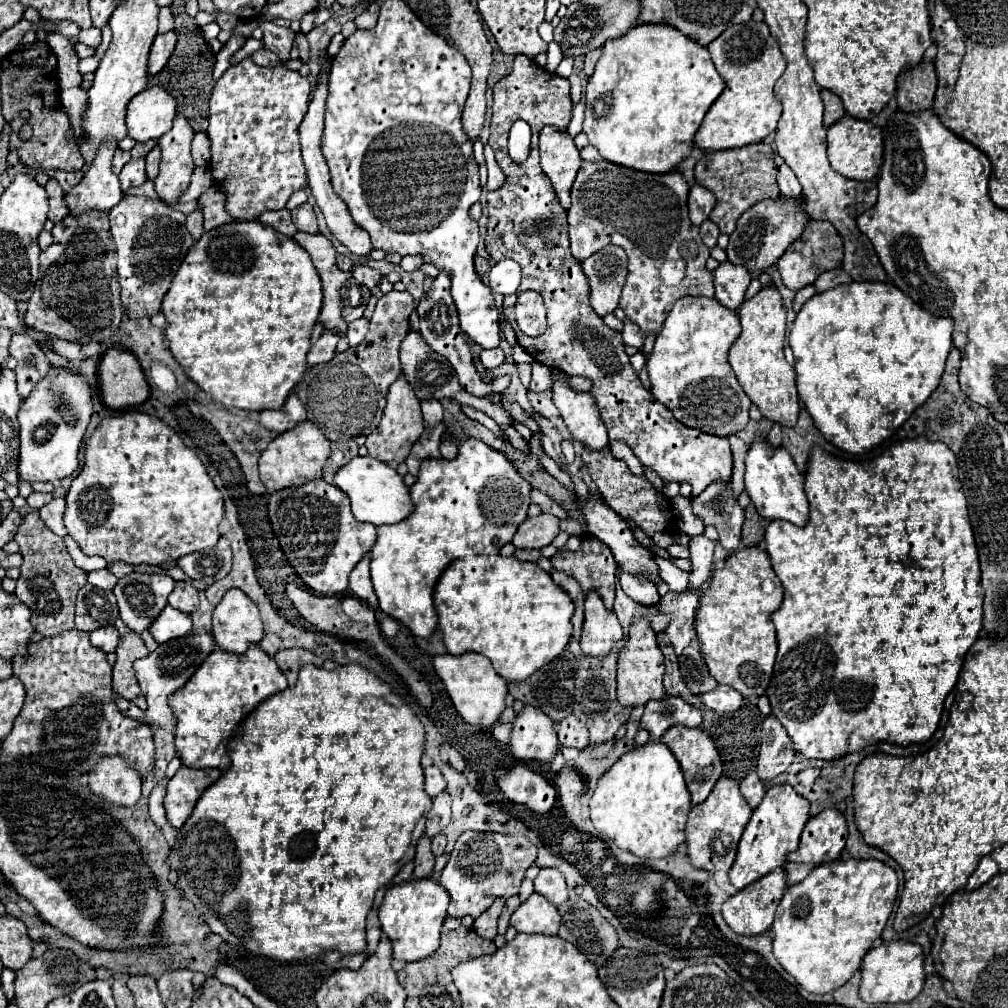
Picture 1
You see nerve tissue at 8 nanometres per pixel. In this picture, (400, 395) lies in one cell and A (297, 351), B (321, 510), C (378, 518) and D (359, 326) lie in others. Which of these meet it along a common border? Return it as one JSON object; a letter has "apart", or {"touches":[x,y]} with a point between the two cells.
{"A":"apart","B":"apart","C":{"touches":[382,461]},"D":"apart"}

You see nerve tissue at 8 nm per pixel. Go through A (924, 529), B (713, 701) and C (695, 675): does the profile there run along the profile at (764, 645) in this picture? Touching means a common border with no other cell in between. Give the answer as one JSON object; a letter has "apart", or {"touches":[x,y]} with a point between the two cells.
{"A":{"touches":[771,614]},"B":{"touches":[734,688]},"C":{"touches":[705,663]}}

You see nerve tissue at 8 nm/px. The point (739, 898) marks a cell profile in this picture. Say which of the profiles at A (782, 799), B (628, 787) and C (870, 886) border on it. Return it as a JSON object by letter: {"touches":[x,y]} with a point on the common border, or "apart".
{"A":{"touches":[760,877]},"B":"apart","C":{"touches":[777,906]}}

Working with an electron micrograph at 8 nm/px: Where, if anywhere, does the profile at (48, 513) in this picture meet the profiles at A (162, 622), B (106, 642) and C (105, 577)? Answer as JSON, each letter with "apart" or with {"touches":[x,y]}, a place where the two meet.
{"A":"apart","B":"apart","C":"apart"}

